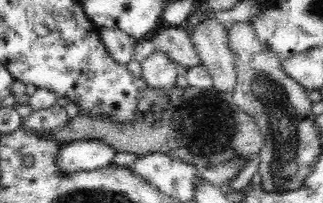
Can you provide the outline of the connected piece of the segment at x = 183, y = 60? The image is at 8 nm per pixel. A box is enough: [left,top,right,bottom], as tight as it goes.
[133,25,201,70]

